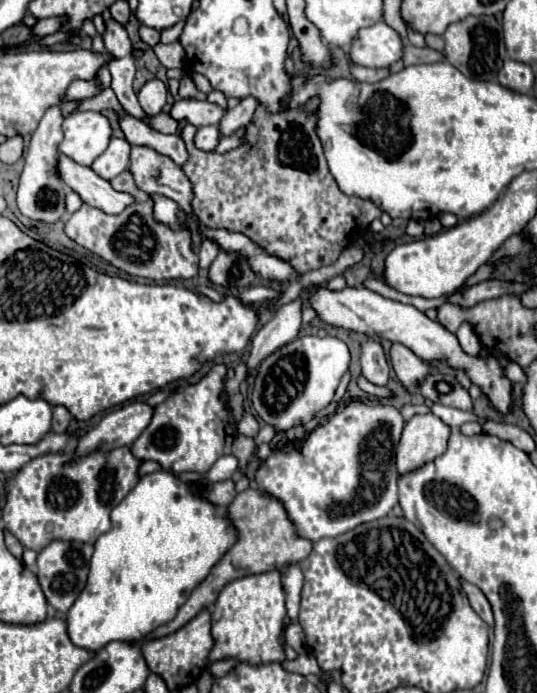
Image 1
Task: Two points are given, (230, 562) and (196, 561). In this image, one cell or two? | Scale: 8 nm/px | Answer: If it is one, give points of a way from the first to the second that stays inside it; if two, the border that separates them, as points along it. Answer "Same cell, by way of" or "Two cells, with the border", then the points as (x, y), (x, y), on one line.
Two cells, with the border (177, 612), (186, 603), (192, 590), (200, 582), (204, 581), (209, 571), (212, 570), (220, 561), (220, 558), (236, 542), (236, 531), (224, 512)

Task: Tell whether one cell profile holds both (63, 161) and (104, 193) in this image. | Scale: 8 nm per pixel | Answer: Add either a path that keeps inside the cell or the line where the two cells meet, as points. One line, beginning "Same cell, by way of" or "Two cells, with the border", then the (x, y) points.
Same cell, by way of (79, 185)

